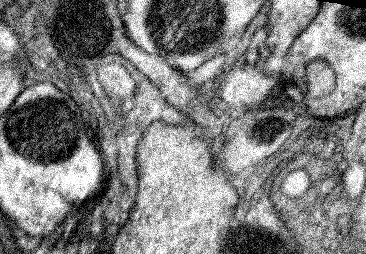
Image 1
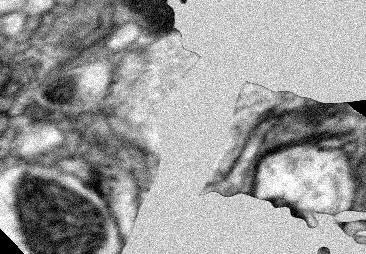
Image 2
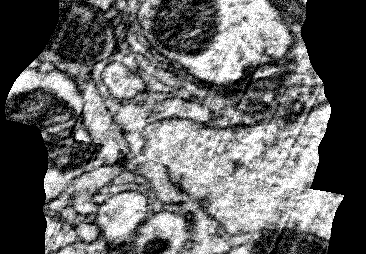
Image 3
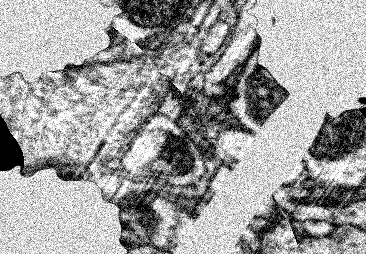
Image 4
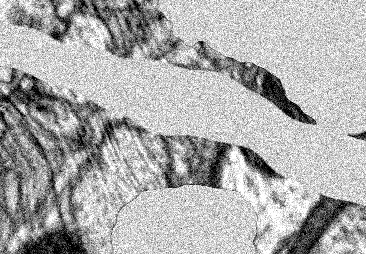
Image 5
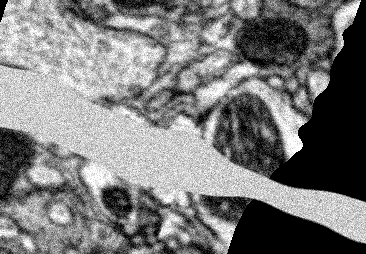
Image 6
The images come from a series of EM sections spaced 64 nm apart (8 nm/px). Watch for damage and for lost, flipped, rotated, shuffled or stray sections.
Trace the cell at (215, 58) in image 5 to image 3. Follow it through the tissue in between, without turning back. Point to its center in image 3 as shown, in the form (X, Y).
(124, 84)

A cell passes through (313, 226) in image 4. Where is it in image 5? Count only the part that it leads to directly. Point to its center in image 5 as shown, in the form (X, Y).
(67, 4)

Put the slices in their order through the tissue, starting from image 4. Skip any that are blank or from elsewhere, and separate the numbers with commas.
4, 2, 6, 1, 3, 5

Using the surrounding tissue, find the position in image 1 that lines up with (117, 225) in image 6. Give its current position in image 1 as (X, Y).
(291, 125)

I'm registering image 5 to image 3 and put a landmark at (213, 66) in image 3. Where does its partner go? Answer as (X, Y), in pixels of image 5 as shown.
(233, 173)

